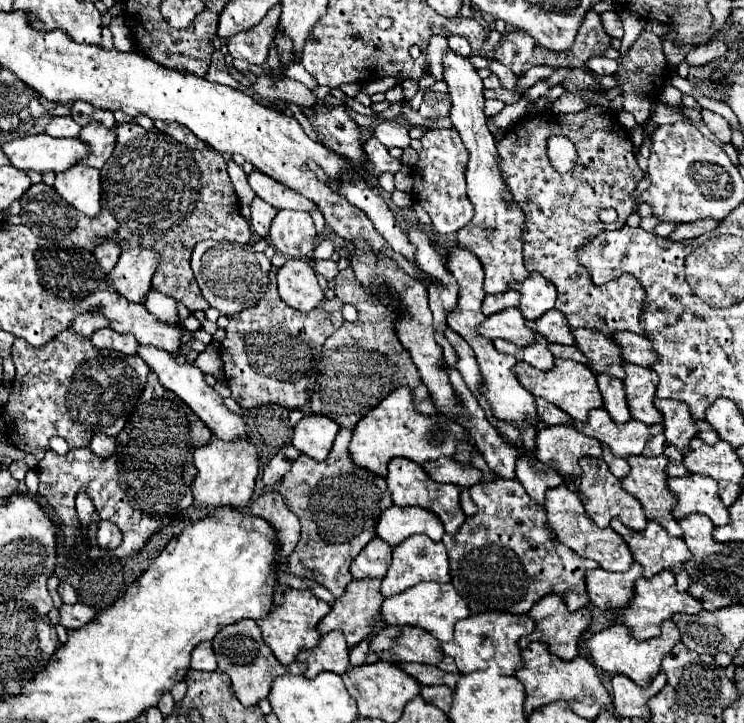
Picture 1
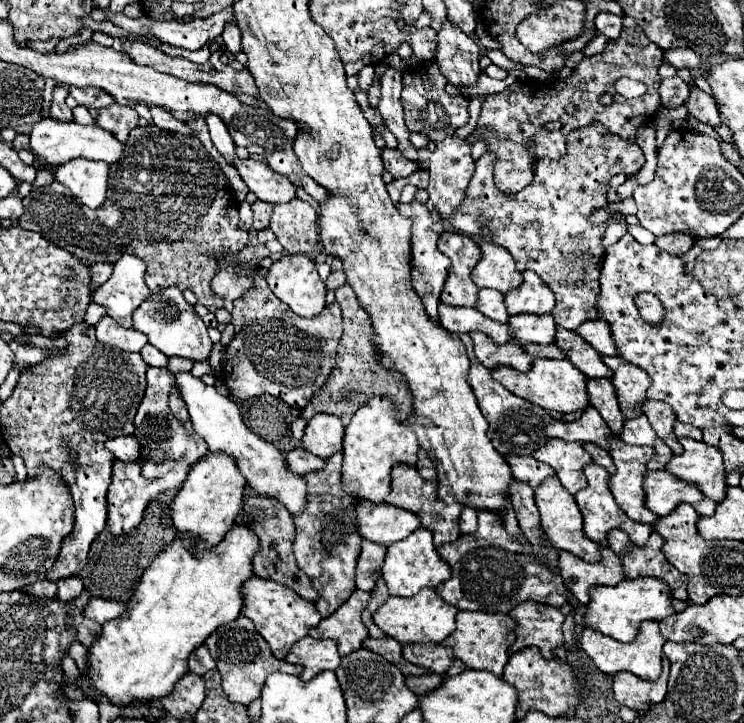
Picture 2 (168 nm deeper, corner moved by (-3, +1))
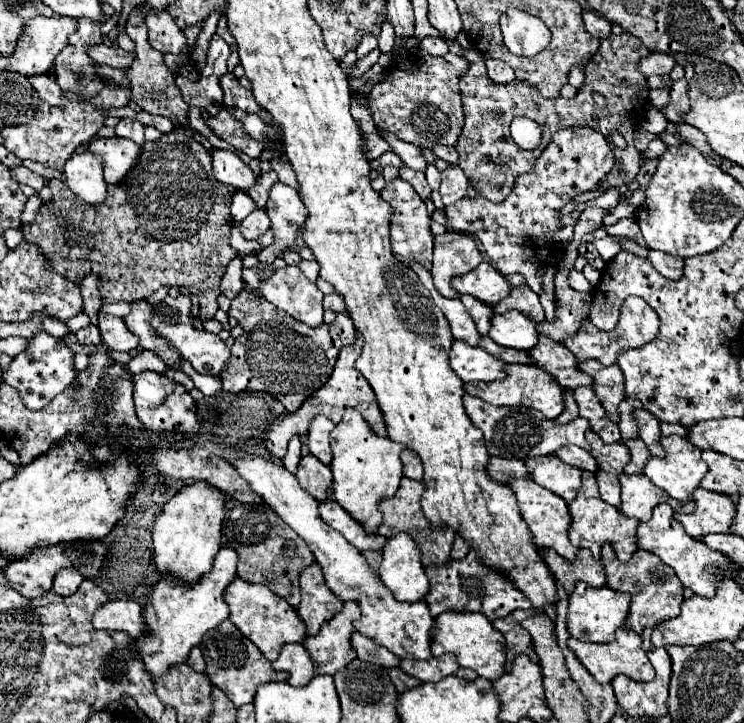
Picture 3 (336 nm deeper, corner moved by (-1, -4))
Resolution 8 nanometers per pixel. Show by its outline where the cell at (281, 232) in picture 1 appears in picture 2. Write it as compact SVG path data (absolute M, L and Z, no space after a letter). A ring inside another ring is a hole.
M302 199L274 205L270 229L286 253L310 255L318 249L318 215L314 207Z

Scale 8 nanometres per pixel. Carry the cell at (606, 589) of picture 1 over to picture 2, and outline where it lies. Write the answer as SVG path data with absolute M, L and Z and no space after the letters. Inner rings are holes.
M608 547L604 549L604 561L600 563L586 563L576 555L562 551L558 557L558 567L562 571L564 583L582 605L588 605L590 601L590 595L588 595L590 587L596 587L596 585L614 587L626 579L620 557Z

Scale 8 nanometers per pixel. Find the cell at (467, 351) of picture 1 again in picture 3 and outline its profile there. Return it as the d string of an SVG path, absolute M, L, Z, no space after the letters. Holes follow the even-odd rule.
M464 394L464 408L466 408L466 414L472 420L472 424L484 432L484 442L486 442L490 456L526 460L532 456L552 454L554 450L558 450L558 446L566 446L566 444L576 444L584 450L588 450L588 446L590 446L584 438L584 432L590 428L590 424L586 422L586 418L580 418L580 416L570 420L568 424L556 424L554 420L542 418L542 414L538 414L532 408L490 406L482 400L476 400L470 394Z

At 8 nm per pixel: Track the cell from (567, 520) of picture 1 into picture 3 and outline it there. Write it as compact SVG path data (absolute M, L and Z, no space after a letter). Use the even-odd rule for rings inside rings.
M522 478L522 480L508 480L508 486L512 488L516 500L518 500L518 508L520 514L524 518L524 522L528 524L530 532L532 532L532 542L538 548L552 548L556 550L562 558L574 560L574 552L578 552L578 548L574 548L570 544L570 538L566 534L568 526L570 526L570 510L568 504L558 498L554 492L538 486L536 482L532 482L530 478Z

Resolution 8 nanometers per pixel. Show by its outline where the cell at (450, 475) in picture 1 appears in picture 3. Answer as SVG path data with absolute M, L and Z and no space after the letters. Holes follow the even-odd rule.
M402 450L400 452L400 460L404 464L404 476L408 476L412 480L422 480L422 474L424 474L422 462L420 462L420 458L412 450L408 450L408 452Z

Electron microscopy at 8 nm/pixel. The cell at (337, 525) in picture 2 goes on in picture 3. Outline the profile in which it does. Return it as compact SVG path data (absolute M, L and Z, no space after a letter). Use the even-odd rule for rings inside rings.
M318 564L302 572L300 588L302 602L298 604L296 612L300 620L306 624L306 636L314 636L326 620L334 618L342 610L342 602L338 602L332 590L328 590Z

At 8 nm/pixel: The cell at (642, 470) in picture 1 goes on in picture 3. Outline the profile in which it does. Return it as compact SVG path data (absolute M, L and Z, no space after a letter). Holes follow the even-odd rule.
M592 430L586 432L586 440L590 442L590 454L598 462L596 480L598 480L598 486L600 486L600 496L602 496L604 502L618 506L618 502L620 502L618 474L624 470L624 466L628 462L626 446L622 442L606 444Z

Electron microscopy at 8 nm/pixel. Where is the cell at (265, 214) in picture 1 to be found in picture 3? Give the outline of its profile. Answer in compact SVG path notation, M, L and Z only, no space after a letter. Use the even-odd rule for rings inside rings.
M254 210L250 216L246 216L242 222L240 222L240 234L246 238L246 240L258 240L266 230L270 228L270 220L268 220L268 214L264 210Z

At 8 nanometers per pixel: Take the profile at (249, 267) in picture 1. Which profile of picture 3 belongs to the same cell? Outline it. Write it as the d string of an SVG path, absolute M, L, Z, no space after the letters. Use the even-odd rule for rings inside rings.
M236 256L228 268L226 268L226 274L222 276L222 284L220 284L220 290L224 296L228 296L230 300L242 290L242 258Z

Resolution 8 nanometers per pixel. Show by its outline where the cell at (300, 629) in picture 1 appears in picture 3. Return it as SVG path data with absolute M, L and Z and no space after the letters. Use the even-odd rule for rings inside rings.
M236 578L226 590L224 590L224 602L230 606L230 622L238 626L238 630L256 644L256 648L274 662L280 654L282 644L286 642L302 642L306 634L306 626L298 618L296 610L282 598L278 598L272 590L268 590L262 584L250 584L242 578Z

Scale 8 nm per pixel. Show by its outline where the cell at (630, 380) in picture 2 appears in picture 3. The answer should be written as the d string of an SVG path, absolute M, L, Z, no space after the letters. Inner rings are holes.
M586 360L578 368L594 378L592 390L596 392L598 400L602 402L608 418L612 422L618 422L620 418L618 418L618 410L616 408L626 398L622 370L616 364L614 366L602 366L598 360Z

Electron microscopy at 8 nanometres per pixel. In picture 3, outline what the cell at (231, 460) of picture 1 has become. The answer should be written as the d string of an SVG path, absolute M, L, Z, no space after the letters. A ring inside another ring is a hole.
M196 482L182 488L172 500L166 502L162 514L152 526L154 564L160 574L170 574L182 582L194 584L206 574L214 556L220 550L224 520L224 496L220 490L210 488L206 482Z

